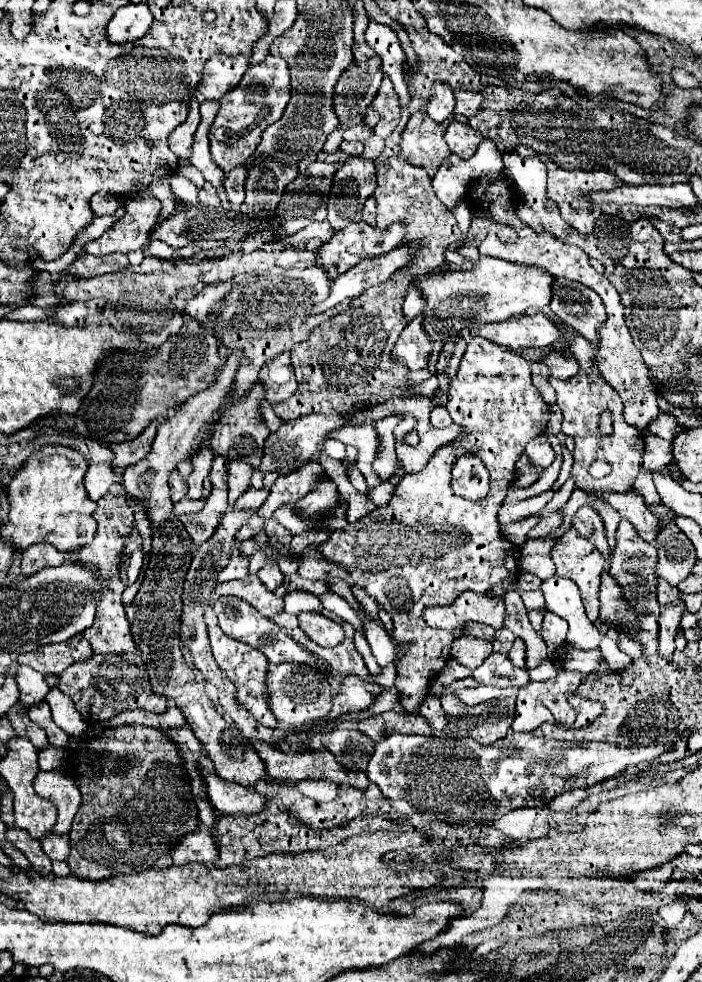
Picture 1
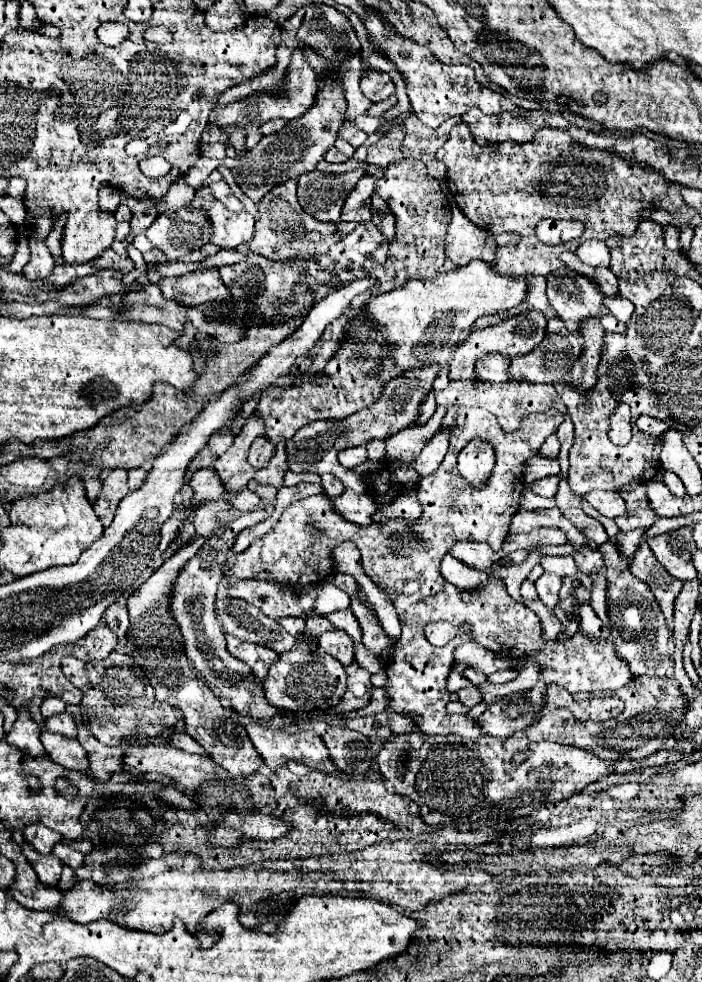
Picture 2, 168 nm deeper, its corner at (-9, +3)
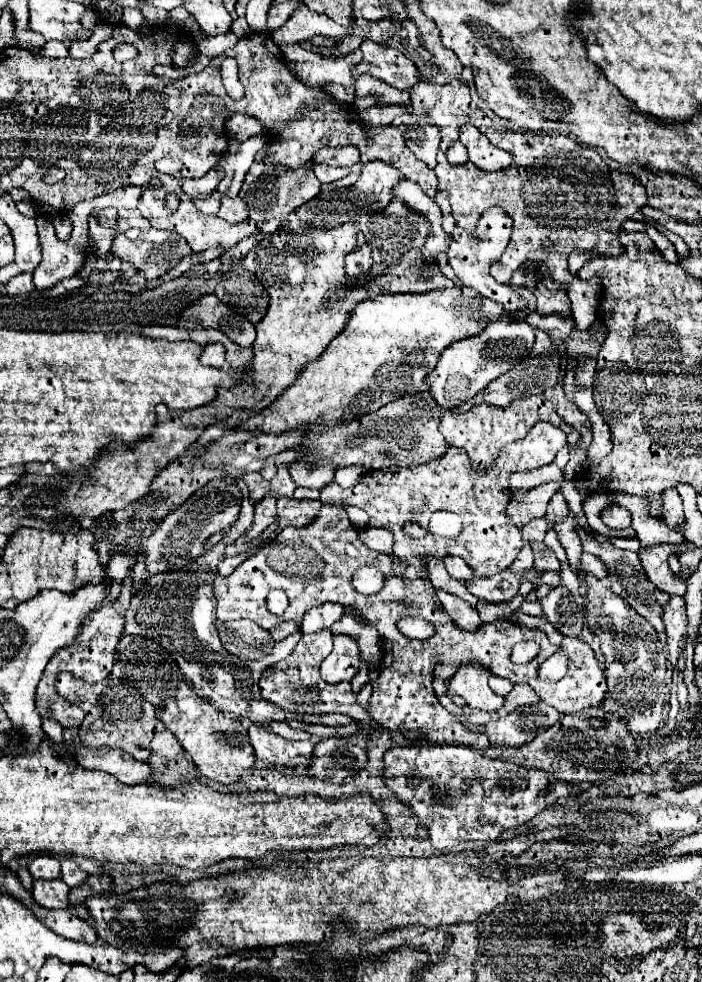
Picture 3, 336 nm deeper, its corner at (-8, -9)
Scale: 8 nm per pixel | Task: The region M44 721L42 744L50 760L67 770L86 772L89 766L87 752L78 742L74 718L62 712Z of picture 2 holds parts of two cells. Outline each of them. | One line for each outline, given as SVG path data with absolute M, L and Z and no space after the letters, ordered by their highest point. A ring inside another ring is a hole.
M68 712L54 714L44 721L45 730L61 734L67 740L77 739L77 724Z
M42 728L42 744L46 755L56 765L67 770L86 772L89 766L87 752L78 742L78 739L67 740L58 733Z

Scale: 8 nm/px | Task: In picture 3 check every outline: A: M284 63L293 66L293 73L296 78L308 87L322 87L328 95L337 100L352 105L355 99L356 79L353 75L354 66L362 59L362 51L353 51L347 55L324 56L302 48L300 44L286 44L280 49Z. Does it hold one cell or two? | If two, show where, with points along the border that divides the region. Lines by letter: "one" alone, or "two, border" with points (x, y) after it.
A: one

